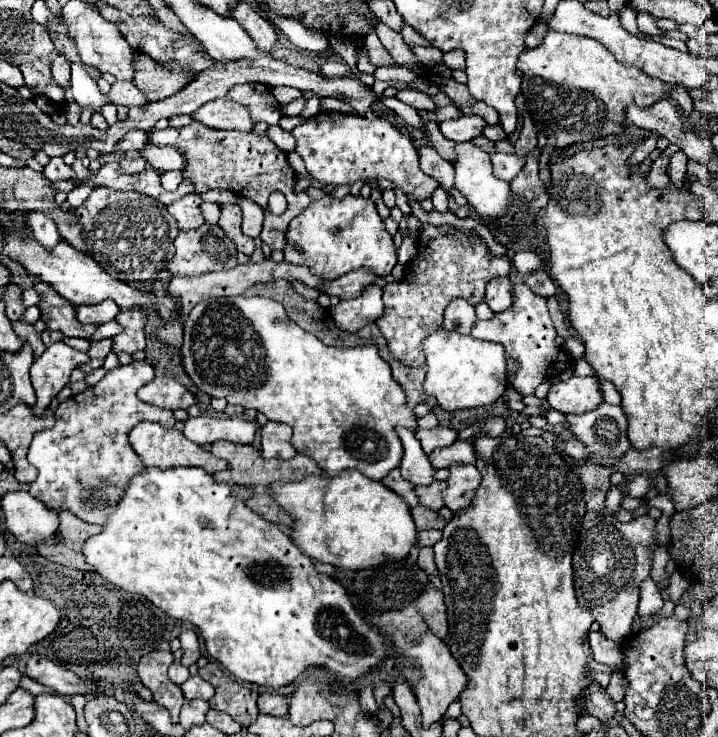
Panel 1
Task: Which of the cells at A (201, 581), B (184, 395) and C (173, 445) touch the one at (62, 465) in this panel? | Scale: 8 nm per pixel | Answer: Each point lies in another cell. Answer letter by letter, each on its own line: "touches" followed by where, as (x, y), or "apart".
A: touches (120, 494)
B: touches (146, 401)
C: touches (136, 425)

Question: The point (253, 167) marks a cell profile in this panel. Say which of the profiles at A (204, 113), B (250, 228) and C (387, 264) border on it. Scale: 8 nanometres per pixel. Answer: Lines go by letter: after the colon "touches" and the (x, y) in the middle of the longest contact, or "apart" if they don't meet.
A: touches (220, 129)
B: touches (259, 207)
C: touches (289, 224)

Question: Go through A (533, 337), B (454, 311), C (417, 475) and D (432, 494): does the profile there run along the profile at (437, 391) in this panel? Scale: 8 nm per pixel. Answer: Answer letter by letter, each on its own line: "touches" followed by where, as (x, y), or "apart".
A: touches (490, 342)
B: touches (454, 331)
C: apart
D: apart

